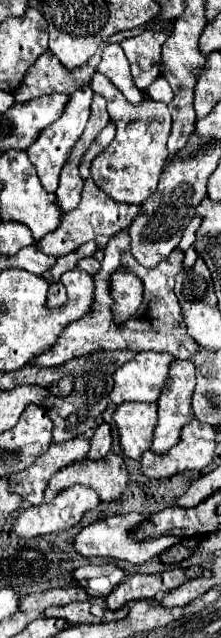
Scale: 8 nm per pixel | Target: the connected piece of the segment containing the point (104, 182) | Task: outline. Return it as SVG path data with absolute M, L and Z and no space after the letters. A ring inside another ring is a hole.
M95 73L91 79L93 93L99 93L107 99L107 111L111 115L111 123L117 129L111 145L93 159L91 177L97 187L107 193L111 199L119 203L137 203L141 205L151 193L155 193L159 175L167 163L167 137L171 131L171 115L165 103L157 103L153 99L145 99L139 105L131 105L119 89L101 73Z

